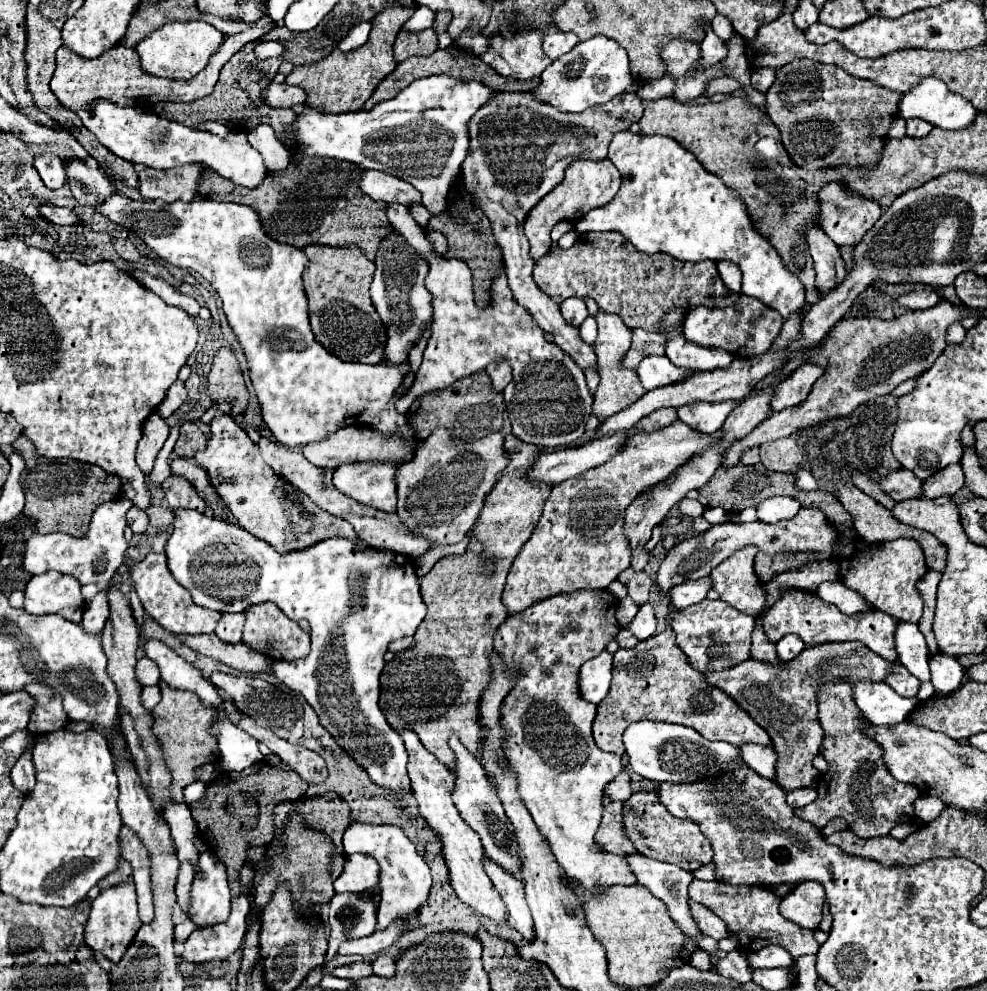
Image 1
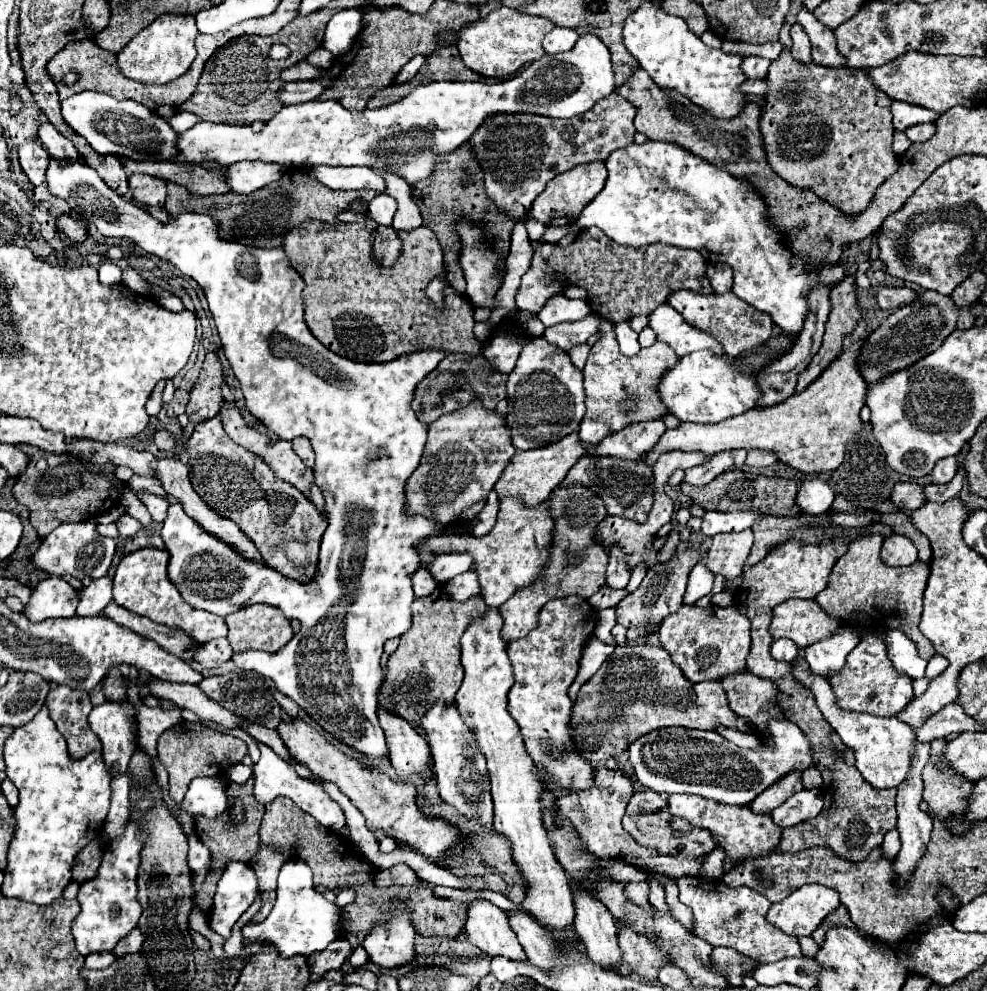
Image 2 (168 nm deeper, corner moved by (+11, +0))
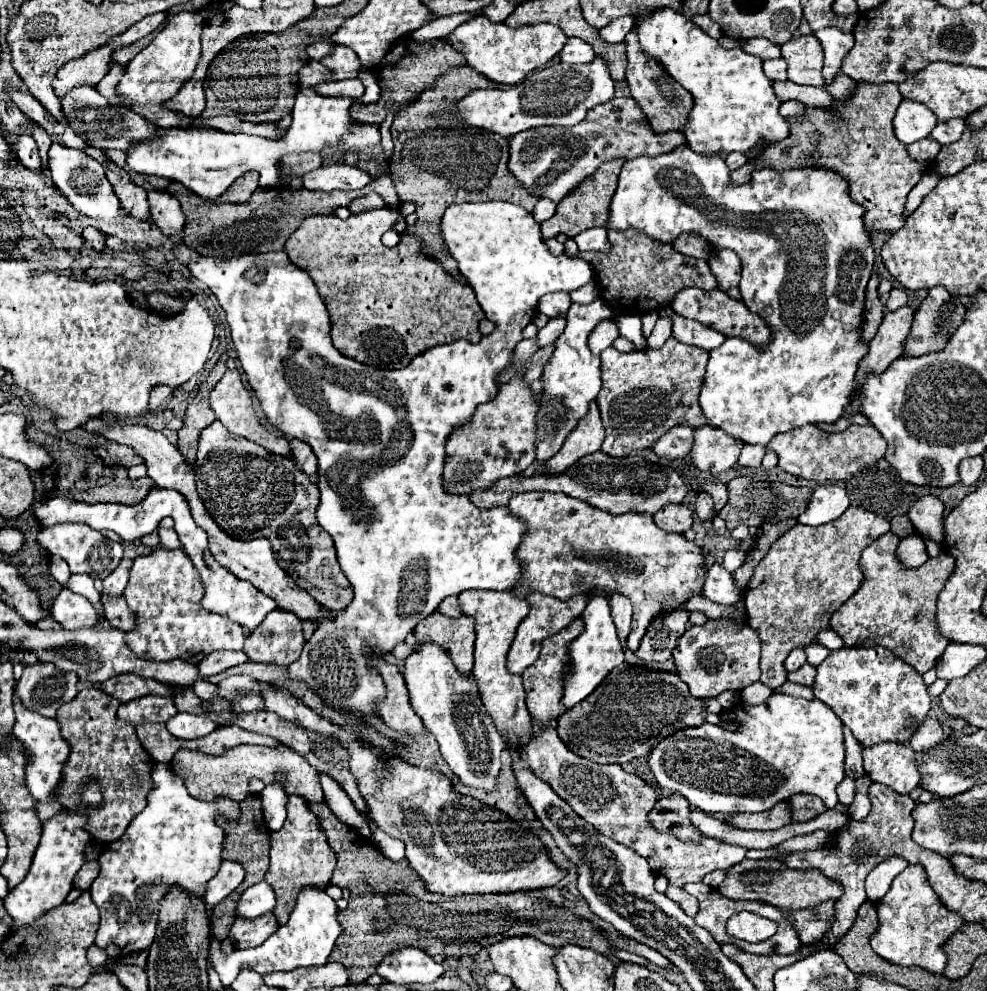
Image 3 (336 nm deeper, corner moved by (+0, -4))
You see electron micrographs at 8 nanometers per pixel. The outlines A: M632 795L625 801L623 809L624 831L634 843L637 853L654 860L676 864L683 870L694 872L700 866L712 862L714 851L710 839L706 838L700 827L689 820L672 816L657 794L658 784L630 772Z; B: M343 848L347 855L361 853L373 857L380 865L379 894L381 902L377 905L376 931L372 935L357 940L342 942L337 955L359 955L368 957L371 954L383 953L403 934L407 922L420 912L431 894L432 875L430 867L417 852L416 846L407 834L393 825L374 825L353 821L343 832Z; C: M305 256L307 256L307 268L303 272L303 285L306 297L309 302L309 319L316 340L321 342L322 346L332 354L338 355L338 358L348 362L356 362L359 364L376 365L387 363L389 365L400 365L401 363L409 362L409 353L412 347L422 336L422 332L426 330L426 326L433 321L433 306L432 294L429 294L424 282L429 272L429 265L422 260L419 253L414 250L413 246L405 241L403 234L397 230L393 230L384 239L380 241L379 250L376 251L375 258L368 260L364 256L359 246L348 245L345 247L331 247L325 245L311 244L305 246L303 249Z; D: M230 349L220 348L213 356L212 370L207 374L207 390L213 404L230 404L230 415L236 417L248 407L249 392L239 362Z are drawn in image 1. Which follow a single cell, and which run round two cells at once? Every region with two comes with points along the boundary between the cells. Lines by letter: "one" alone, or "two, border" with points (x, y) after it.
A: one
B: two, border (406, 922), (397, 919), (386, 928), (376, 931)
C: two, border (373, 260), (369, 293), (385, 326), (384, 354), (387, 362)
D: one

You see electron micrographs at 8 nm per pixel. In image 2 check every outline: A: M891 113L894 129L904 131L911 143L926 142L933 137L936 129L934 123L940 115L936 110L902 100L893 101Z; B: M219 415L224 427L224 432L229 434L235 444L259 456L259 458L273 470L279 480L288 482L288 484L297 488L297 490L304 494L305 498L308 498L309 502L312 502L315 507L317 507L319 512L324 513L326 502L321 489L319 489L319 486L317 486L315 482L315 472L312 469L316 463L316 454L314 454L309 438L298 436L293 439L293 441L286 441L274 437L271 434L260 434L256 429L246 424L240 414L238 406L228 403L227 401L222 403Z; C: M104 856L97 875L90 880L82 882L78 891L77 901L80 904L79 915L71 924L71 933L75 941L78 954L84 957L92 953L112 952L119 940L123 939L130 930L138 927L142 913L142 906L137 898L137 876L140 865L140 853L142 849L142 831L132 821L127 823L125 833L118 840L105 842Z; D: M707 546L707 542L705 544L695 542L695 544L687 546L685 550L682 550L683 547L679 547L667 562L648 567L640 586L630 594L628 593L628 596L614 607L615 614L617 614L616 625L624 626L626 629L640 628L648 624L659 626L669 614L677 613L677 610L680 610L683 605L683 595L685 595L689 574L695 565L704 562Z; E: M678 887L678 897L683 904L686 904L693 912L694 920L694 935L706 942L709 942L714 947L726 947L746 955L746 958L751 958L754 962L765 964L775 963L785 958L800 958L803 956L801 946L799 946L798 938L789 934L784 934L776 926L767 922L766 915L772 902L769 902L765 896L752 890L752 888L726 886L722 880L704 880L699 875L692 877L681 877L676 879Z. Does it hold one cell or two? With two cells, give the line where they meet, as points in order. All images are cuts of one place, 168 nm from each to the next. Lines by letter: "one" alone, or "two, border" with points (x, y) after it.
A: two, border (933, 123), (930, 121), (915, 123), (904, 131)
B: two, border (292, 441), (291, 446), (294, 453), (311, 469)
C: one
D: one
E: one

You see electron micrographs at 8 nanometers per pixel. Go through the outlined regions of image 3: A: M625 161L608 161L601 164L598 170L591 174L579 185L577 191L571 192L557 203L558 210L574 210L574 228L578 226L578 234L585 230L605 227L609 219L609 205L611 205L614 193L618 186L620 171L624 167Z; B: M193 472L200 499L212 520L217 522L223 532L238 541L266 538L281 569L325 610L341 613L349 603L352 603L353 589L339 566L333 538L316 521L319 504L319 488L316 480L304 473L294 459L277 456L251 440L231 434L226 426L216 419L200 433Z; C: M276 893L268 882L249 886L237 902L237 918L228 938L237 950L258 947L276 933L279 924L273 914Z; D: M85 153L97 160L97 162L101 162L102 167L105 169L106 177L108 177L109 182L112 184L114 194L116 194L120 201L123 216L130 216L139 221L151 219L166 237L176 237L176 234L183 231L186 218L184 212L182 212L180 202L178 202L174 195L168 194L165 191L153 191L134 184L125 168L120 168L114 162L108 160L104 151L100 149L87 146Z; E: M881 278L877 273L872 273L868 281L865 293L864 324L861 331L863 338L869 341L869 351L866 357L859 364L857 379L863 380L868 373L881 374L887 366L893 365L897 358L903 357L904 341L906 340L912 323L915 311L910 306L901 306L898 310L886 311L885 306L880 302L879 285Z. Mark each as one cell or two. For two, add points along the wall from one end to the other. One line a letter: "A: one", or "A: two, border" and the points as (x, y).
A: one
B: one
C: two, border (272, 911), (268, 911), (255, 918), (237, 917)
D: two, border (148, 189), (148, 204), (149, 218)
E: two, border (886, 311), (878, 326), (870, 341)

